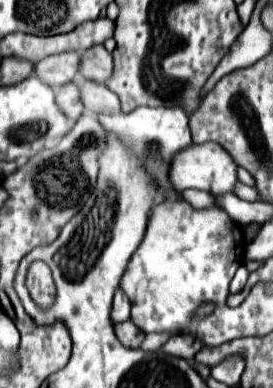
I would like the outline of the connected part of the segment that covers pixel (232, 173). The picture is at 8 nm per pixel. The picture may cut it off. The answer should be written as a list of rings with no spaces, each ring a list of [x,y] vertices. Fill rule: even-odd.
[[[218,143],[190,145],[182,153],[178,153],[178,157],[172,161],[170,181],[178,193],[184,189],[200,189],[218,197],[218,195],[234,191],[238,183],[238,165],[232,161],[230,153],[222,149]]]

